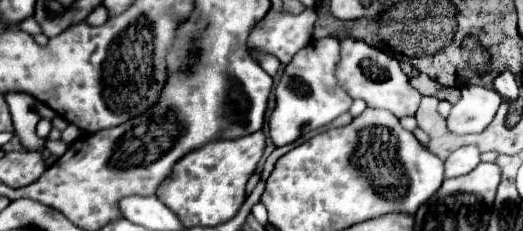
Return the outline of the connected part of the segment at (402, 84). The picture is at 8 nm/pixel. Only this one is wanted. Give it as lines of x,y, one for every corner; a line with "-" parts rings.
352,37
340,39
340,61
336,65
334,77
352,99
364,99
368,107
388,109
396,117
414,115
422,99
422,95
408,83
408,77
402,73
400,63
394,57

